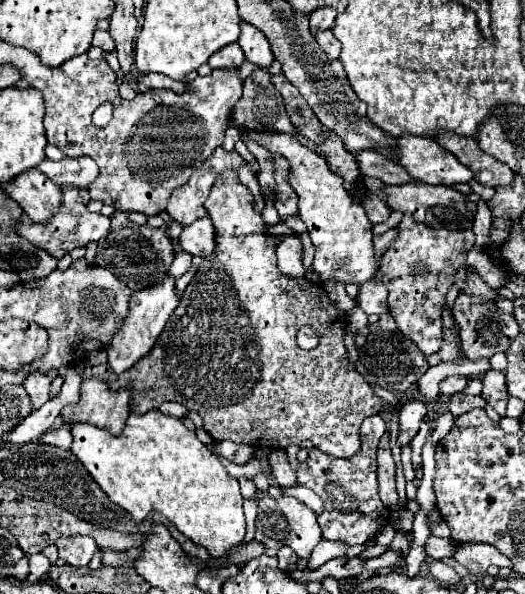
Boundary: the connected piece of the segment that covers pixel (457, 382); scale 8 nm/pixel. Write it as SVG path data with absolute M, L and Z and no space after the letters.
M449 376L445 382L441 382L441 390L443 394L451 396L455 392L463 392L469 384L469 378L467 376Z

